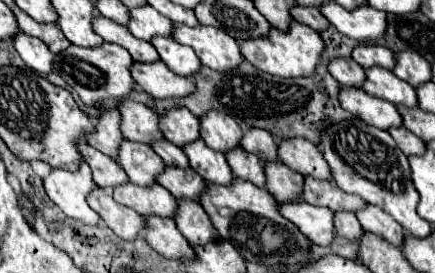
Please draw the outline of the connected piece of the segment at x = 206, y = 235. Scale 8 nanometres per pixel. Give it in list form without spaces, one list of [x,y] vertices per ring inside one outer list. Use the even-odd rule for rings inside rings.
[[[179,201],[179,211],[175,217],[175,223],[183,237],[191,245],[205,245],[217,239],[217,231],[205,213],[205,209],[199,203],[193,201]]]

